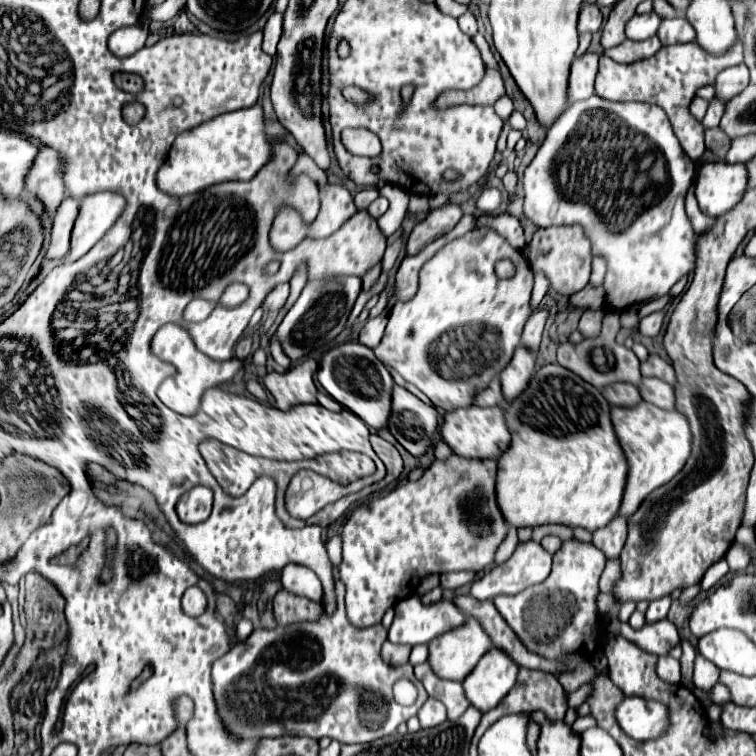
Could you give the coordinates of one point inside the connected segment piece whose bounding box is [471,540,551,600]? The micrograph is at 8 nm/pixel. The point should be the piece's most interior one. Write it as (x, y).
(530, 564)

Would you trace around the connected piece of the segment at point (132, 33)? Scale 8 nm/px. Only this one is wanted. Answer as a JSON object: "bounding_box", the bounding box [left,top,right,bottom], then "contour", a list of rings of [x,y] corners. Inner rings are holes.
{"bounding_box":[109,14,149,58],"contour":[[[147,14],[141,16],[139,24],[135,26],[127,26],[127,28],[119,28],[111,34],[109,38],[109,48],[115,56],[119,58],[125,58],[125,56],[131,56],[135,54],[139,48],[145,46],[145,40],[147,40],[147,28],[149,28],[149,22],[147,20]]]}

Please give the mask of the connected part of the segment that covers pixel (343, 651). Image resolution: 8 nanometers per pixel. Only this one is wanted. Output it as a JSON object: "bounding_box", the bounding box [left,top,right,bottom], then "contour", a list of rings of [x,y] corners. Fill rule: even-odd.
{"bounding_box":[211,604,427,744],"contour":[[[337,604],[337,610],[333,616],[327,616],[323,614],[317,622],[301,622],[301,624],[293,624],[293,626],[277,626],[275,630],[253,630],[253,634],[243,640],[243,642],[237,642],[233,644],[231,652],[223,654],[221,658],[217,658],[213,662],[213,674],[211,674],[211,680],[213,680],[213,696],[215,696],[215,704],[219,708],[219,716],[223,720],[223,724],[227,724],[227,728],[231,728],[231,732],[235,732],[235,736],[249,736],[249,738],[271,738],[271,736],[311,736],[315,740],[323,738],[323,736],[329,736],[341,744],[363,744],[363,742],[373,742],[377,738],[383,738],[383,736],[389,736],[397,730],[397,726],[401,722],[407,722],[411,716],[417,714],[419,706],[427,700],[427,692],[423,688],[423,684],[413,676],[413,666],[411,664],[405,664],[405,666],[389,666],[381,660],[381,646],[383,642],[387,640],[387,630],[381,626],[381,624],[373,624],[373,626],[367,626],[367,628],[355,628],[349,620],[347,620],[347,614],[345,614],[345,604]],[[399,678],[407,678],[411,680],[417,690],[419,690],[419,696],[417,696],[417,702],[413,706],[399,706],[393,698],[393,684],[399,680]]]}

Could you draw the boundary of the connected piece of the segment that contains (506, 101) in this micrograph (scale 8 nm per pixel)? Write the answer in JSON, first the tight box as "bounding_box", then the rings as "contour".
{"bounding_box":[493,94,513,118],"contour":[[[505,94],[505,96],[501,96],[495,104],[493,104],[493,108],[495,108],[495,112],[501,116],[501,118],[509,118],[511,116],[511,112],[513,112],[513,100]]]}

